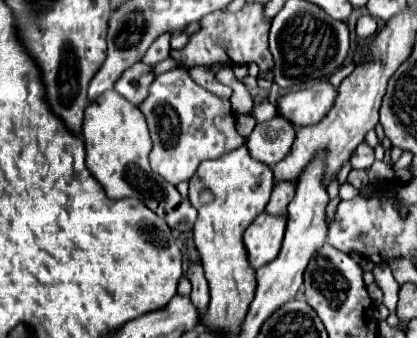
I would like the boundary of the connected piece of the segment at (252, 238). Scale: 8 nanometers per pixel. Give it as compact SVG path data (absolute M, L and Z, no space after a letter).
M260 213L256 221L248 225L248 229L244 231L244 247L248 253L248 261L252 263L252 269L264 267L276 259L276 253L280 253L284 237L284 227L284 217L268 213Z

